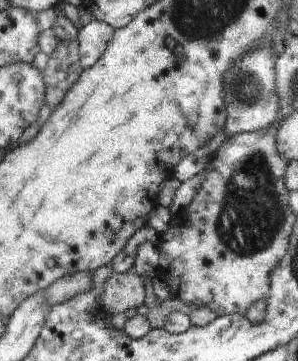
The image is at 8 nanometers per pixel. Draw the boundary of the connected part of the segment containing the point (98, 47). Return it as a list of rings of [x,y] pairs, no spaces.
[[[93,20],[82,26],[76,37],[83,68],[90,67],[98,61],[112,39],[114,31],[115,28],[102,20]]]

